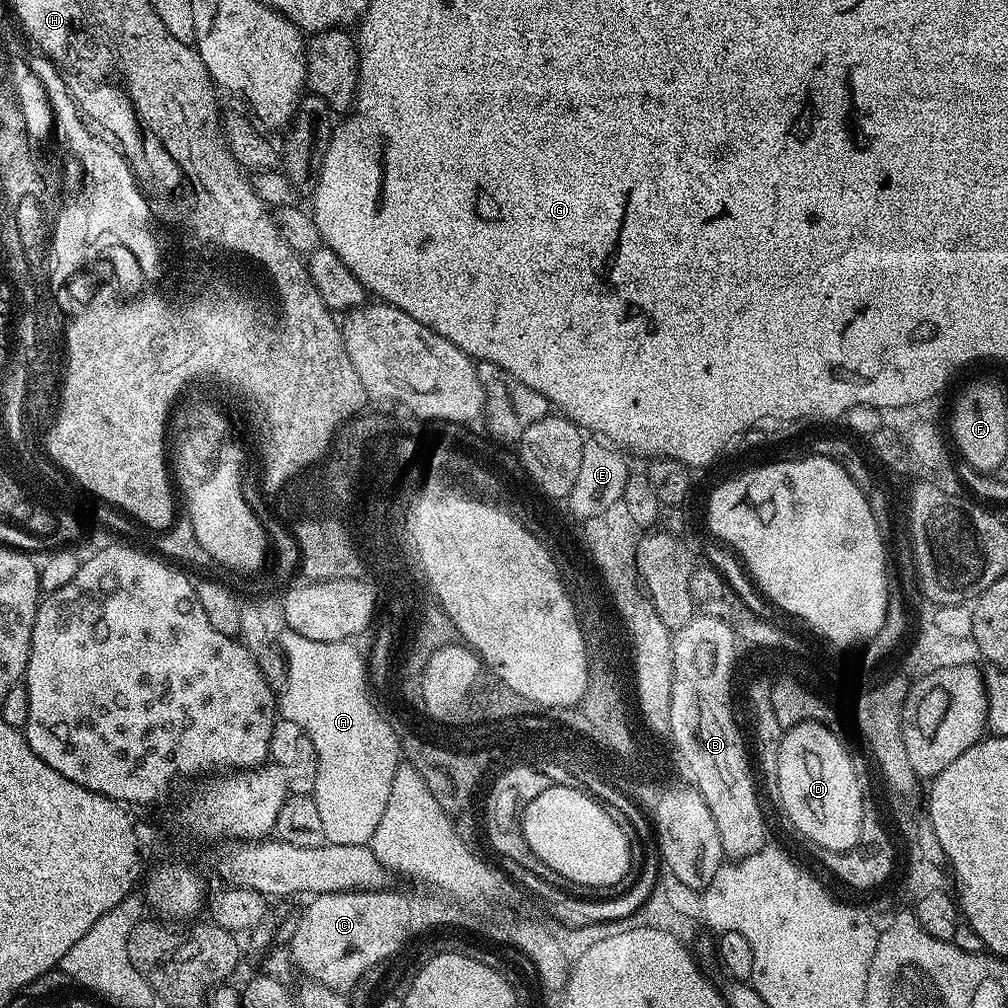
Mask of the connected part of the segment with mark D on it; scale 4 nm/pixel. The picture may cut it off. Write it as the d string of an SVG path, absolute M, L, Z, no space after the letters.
M803 720L781 735L774 763L777 774L774 796L780 800L789 822L797 828L795 831L826 850L838 852L848 851L858 842L866 797L856 764L844 749L844 742L827 724Z

